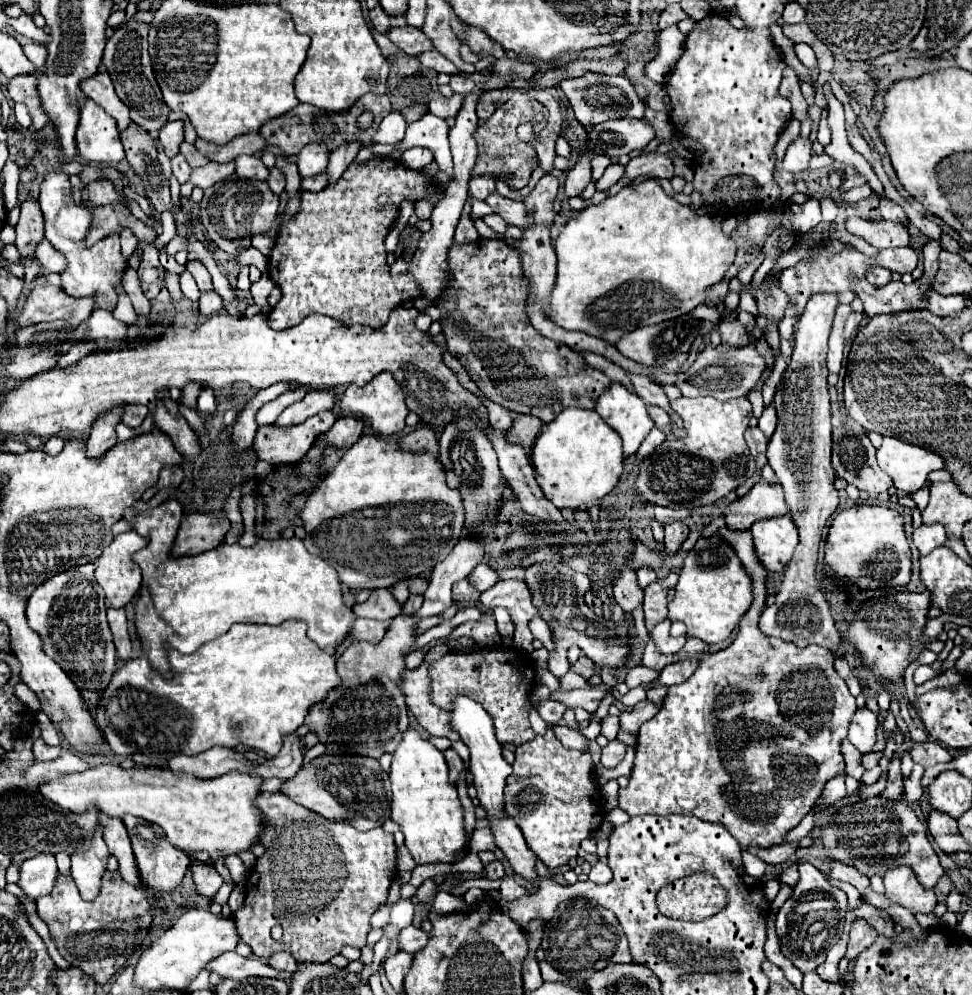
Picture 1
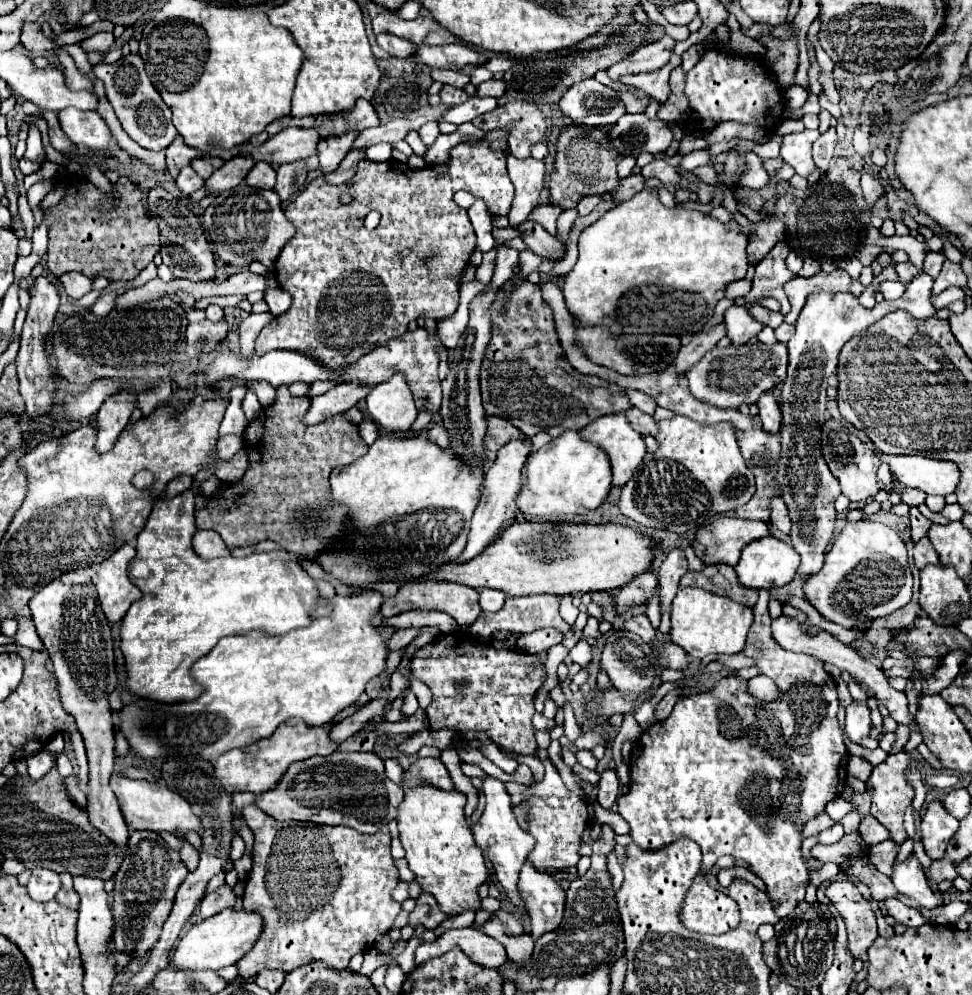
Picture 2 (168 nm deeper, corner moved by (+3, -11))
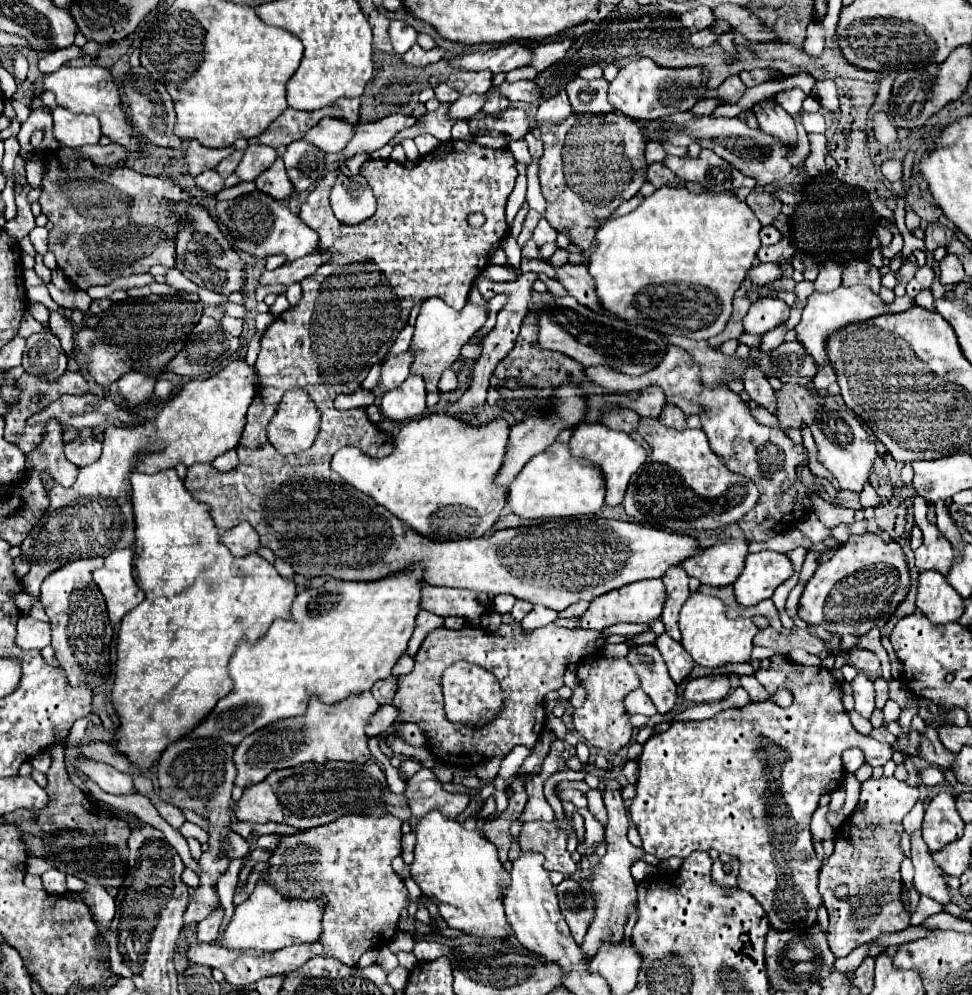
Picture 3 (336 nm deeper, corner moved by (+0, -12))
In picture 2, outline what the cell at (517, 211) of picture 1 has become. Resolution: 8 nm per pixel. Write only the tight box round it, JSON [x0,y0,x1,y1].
[518,222,564,260]

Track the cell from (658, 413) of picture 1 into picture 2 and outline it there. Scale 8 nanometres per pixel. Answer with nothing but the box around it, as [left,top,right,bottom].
[626,408,656,436]

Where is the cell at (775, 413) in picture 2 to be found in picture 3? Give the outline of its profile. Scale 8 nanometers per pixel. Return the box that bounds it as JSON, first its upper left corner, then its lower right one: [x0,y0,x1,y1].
[745,367,775,413]

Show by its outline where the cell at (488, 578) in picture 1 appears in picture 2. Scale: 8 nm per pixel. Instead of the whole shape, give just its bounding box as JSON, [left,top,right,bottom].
[480,590,508,612]

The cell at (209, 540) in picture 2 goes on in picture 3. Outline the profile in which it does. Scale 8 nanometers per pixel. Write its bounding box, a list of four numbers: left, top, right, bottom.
[221,521,259,557]

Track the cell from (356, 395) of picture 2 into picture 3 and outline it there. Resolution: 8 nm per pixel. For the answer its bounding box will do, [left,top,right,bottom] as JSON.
[371,353,411,399]

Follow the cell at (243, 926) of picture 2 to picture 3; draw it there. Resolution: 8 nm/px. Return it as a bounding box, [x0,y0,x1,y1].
[213,885,325,951]

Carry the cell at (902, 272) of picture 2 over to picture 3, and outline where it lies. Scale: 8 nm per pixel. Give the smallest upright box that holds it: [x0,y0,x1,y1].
[907,265,935,297]

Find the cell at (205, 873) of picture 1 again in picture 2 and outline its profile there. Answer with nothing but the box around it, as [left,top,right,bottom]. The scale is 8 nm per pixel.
[178,834,198,870]

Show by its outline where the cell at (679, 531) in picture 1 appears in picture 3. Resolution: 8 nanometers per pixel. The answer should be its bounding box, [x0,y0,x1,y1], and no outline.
[661,565,689,641]

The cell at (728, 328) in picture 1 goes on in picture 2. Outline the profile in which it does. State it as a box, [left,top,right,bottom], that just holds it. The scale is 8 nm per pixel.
[724,304,764,346]

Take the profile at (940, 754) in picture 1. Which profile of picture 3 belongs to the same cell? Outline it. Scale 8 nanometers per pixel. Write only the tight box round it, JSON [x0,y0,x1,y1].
[819,777,919,957]

